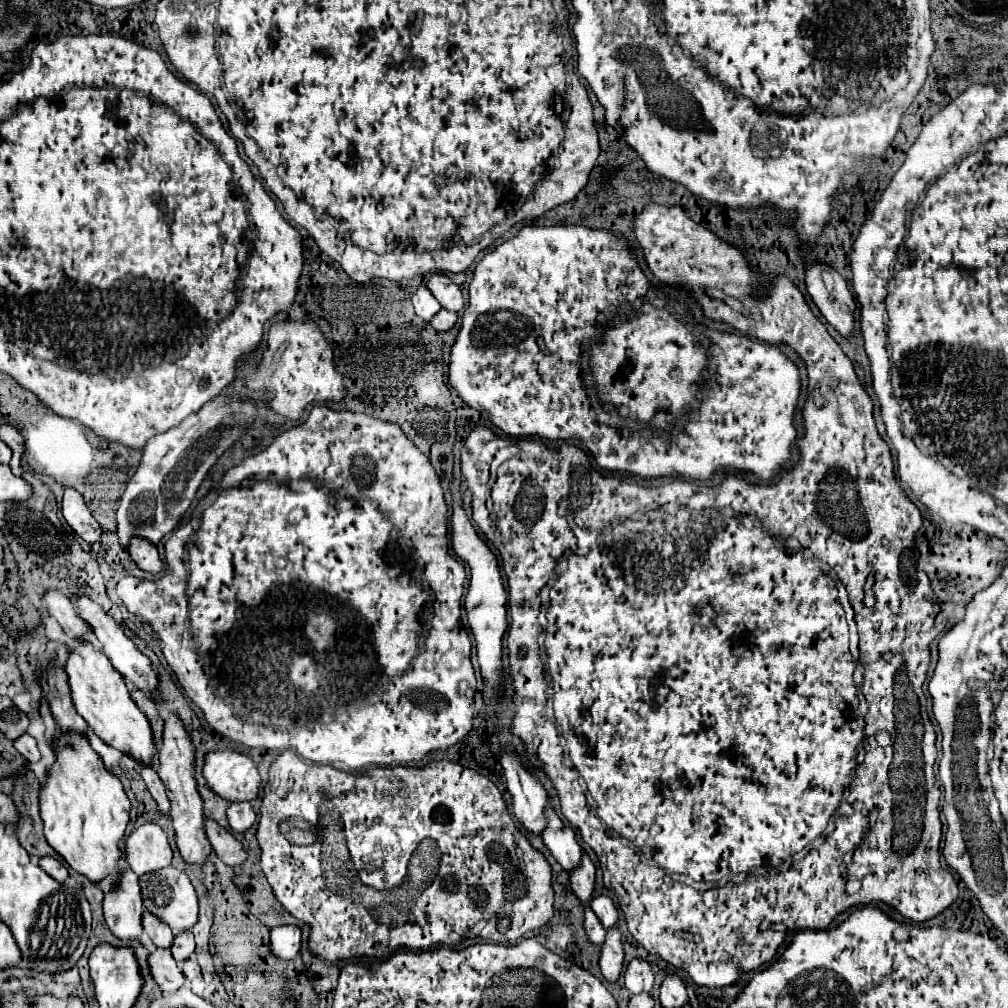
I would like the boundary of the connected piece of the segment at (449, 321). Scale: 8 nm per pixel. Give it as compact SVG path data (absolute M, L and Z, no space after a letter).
M441 309L433 319L431 319L431 325L437 329L437 331L449 331L457 321L457 313L453 311L447 311L447 309Z

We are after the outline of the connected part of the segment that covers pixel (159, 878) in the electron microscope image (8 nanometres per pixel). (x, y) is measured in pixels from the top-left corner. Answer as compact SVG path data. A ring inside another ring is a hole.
M165 867L163 871L143 875L139 879L139 883L141 883L141 895L143 895L145 909L151 911L153 915L161 917L165 923L169 923L173 933L189 929L191 925L197 923L197 911L199 911L197 909L197 893L195 893L195 887L191 885L185 871L179 871L175 867Z

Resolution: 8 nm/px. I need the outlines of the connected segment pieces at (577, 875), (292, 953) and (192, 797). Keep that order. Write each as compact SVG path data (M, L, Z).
M583 853L581 867L579 869L575 867L575 871L571 871L569 881L571 881L573 893L577 895L577 899L581 903L589 903L593 895L593 885L595 885L595 865L587 853Z
M281 925L271 929L271 951L281 959L295 959L301 951L303 933L299 925Z
M173 715L165 719L165 731L163 731L163 745L159 749L159 767L157 773L161 781L167 787L167 797L171 801L171 819L175 827L175 841L179 847L179 853L185 861L203 865L207 861L207 855L211 853L211 845L207 843L207 835L203 831L203 799L197 791L197 783L193 777L193 761L195 751L187 737L187 731L183 729L181 721Z

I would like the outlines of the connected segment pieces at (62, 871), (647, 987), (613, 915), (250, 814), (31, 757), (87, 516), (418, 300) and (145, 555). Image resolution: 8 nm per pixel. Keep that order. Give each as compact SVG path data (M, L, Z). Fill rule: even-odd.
M41 857L39 859L39 865L41 865L41 869L45 871L45 873L49 873L53 879L57 879L57 881L65 881L67 879L67 869L63 867L63 863L59 861L59 859L55 859L55 857Z
M635 957L625 967L623 979L625 979L625 987L631 993L651 991L651 987L653 987L653 971L651 971L651 965L645 959L637 959Z
M597 895L593 897L593 901L589 903L589 907L595 911L595 915L599 917L599 921L603 923L605 929L613 927L617 923L617 907L613 905L613 901L607 895Z
M231 803L231 807L227 809L227 819L235 833L247 833L255 823L255 811L249 803Z
M23 733L19 739L15 739L13 741L13 745L15 745L15 749L27 759L27 761L39 761L39 749L37 749L37 743L35 743L35 739L29 735L29 733Z
M65 487L63 495L63 509L61 509L65 521L73 527L75 533L79 533L87 543L95 543L101 537L101 527L91 515L89 507L85 505L85 499L79 491L73 487Z
M421 285L421 287L413 293L411 301L413 301L415 313L417 313L423 321L429 321L429 319L435 315L435 311L439 311L439 309L441 309L439 301L431 295L431 291L427 291L427 287L425 287L425 285Z
M131 539L129 553L131 559L137 563L137 567L147 571L149 575L155 575L165 569L165 563L159 559L157 547L153 543L147 543L147 539Z

